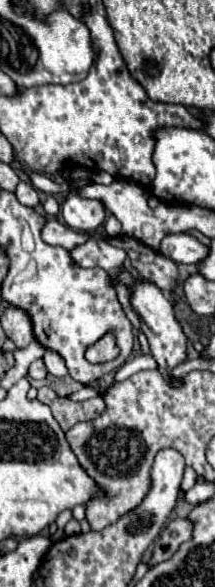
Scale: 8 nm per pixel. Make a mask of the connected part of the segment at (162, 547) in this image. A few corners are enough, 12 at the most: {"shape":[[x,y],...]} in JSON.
{"shape":[[188,518],[170,520],[154,542],[148,564],[172,558],[192,534]]}

